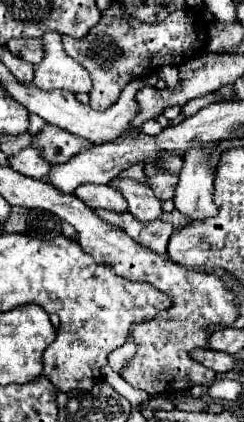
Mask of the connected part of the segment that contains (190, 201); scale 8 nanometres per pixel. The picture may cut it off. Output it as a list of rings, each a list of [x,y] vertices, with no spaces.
[[[201,146],[187,152],[173,202],[189,222],[217,216],[217,206],[213,204],[213,170]]]

